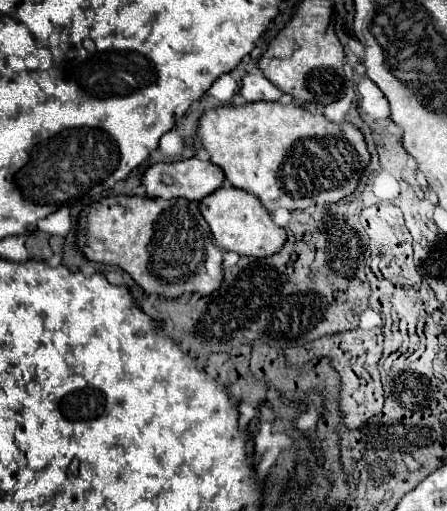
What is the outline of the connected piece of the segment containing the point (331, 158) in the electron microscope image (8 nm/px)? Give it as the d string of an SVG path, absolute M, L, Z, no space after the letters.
M257 101L237 107L221 105L217 109L209 109L201 117L199 137L211 155L211 161L225 171L225 181L257 195L269 213L279 207L293 211L307 205L329 205L341 201L357 189L359 179L371 161L367 141L355 125L343 123L339 127L325 115L311 113L295 103L283 105L279 101Z

